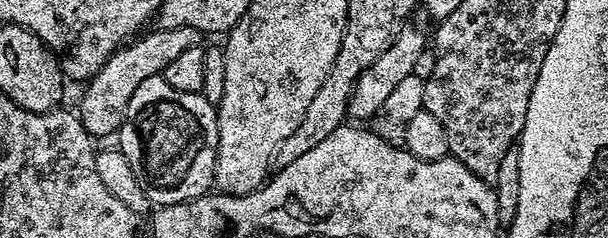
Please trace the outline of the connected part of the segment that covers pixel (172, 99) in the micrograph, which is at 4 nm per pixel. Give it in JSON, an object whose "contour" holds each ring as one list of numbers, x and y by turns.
{"contour":[[164,75,152,76,147,78,147,82,139,82,135,94,131,94,131,102,125,108,125,121,122,122,119,129,120,136,119,151,125,155,127,162,131,162,131,170,135,170,135,178,139,178,139,186,143,186,143,194,147,194,150,205,185,204,188,200,206,195,214,187,213,175,217,161,217,110,215,105,206,96,202,96,200,92,175,90,175,86,167,86]]}

